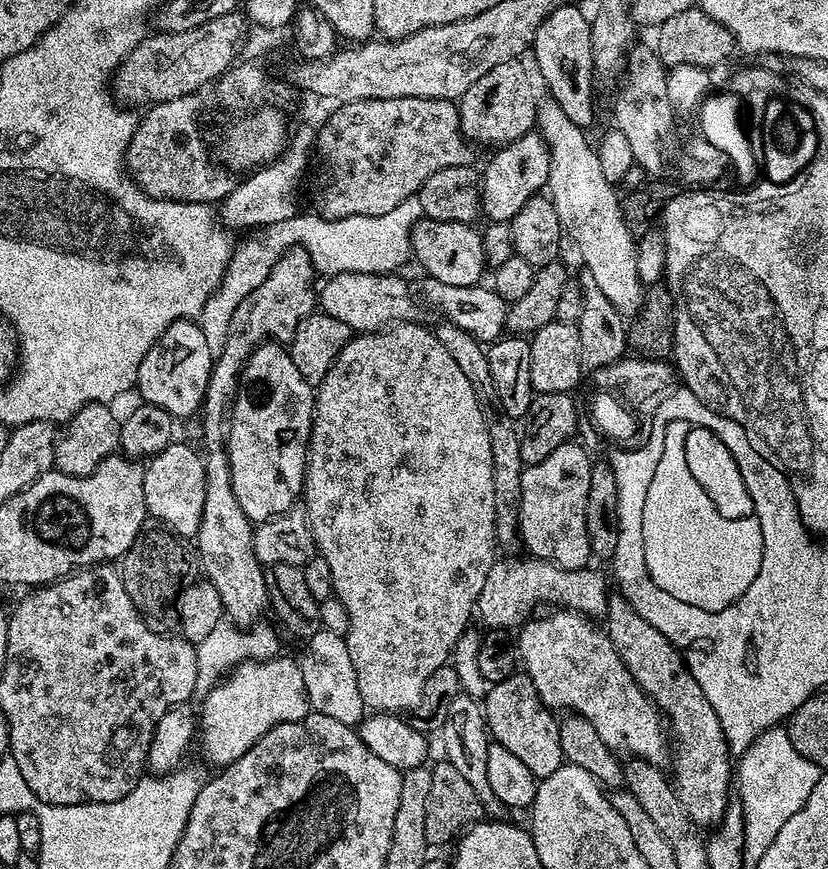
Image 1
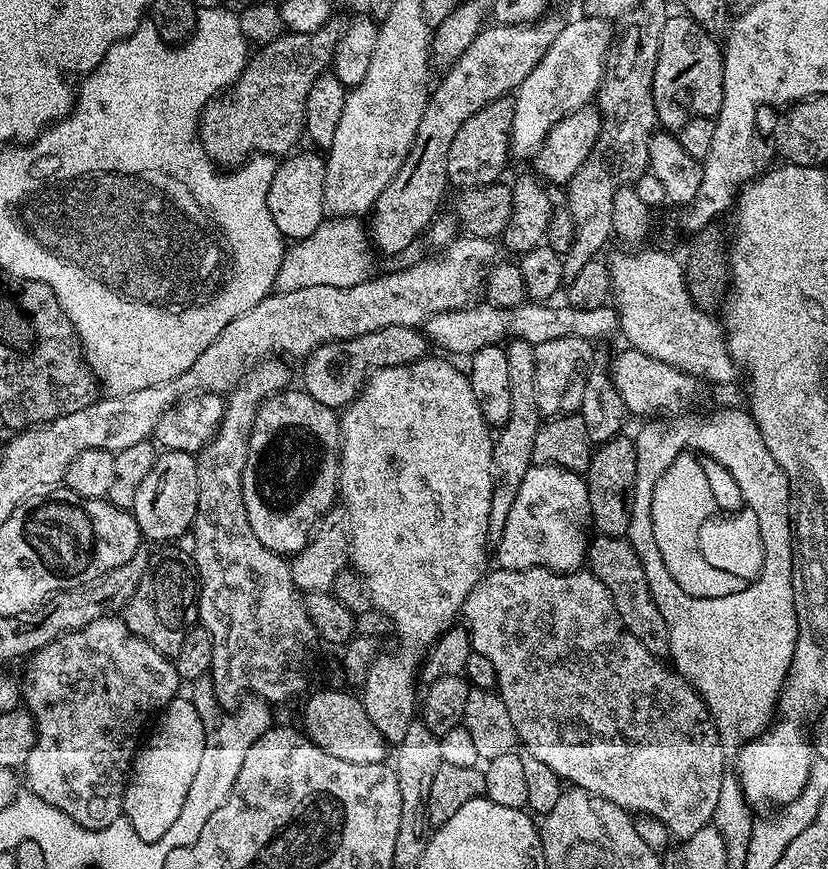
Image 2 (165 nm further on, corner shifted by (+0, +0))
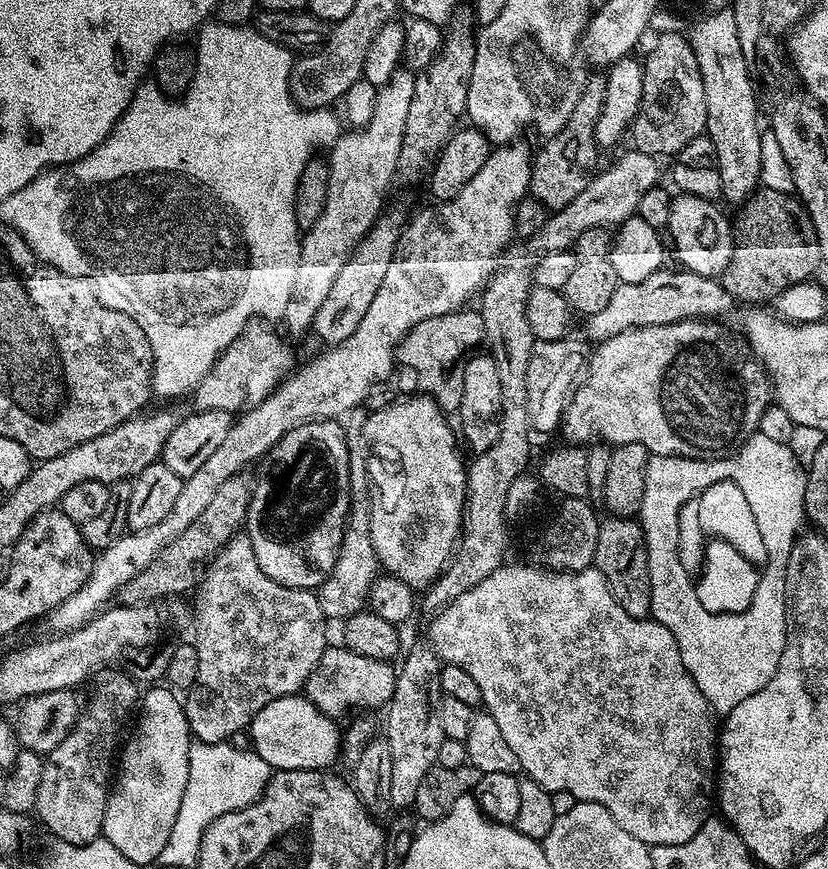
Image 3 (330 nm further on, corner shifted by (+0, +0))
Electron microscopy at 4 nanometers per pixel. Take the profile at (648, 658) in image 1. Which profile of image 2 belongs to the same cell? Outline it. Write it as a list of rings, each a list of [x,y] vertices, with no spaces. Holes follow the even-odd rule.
[[[593,535],[588,546],[586,568],[604,583],[606,590],[610,590],[610,598],[614,598],[614,610],[618,610],[626,630],[630,630],[630,634],[634,634],[634,638],[638,638],[638,642],[642,642],[642,646],[650,650],[650,654],[667,657],[670,634],[666,618],[662,618],[662,610],[658,610],[650,594],[646,570],[634,546],[623,536]]]

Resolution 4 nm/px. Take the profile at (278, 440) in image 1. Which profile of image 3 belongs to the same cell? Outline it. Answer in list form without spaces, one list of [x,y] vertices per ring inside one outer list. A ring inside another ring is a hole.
[[[335,419],[312,420],[290,430],[263,457],[264,473],[255,477],[252,501],[246,523],[246,534],[254,546],[258,566],[287,588],[315,590],[328,577],[334,565],[344,527],[348,525],[348,511],[352,508],[352,472],[348,469],[348,444],[344,432]]]

